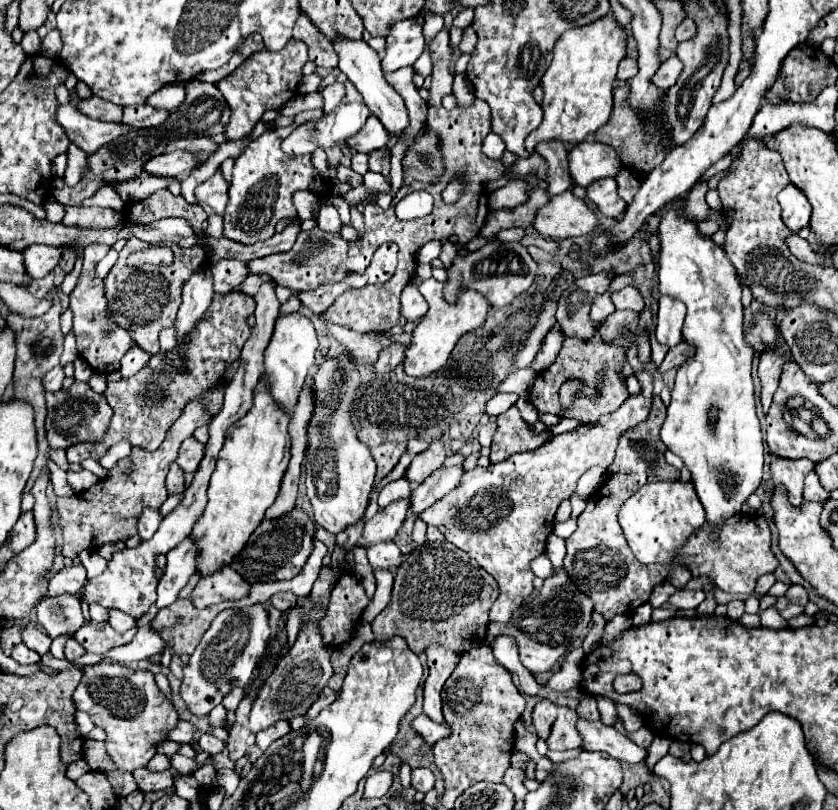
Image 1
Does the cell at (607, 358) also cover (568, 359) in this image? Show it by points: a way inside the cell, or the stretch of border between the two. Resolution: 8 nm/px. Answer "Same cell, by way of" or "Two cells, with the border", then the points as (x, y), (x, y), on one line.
Same cell, by way of (597, 364), (578, 364)

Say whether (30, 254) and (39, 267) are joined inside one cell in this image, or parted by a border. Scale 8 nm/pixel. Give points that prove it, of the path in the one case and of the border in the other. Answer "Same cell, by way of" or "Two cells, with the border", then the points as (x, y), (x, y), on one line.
Same cell, by way of (34, 261)

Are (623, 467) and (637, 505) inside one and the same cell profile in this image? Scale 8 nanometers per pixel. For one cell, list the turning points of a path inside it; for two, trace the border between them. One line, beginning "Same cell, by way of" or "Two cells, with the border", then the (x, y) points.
Two cells, with the border (622, 528), (618, 522), (618, 514), (626, 500), (629, 500), (639, 489), (642, 489), (642, 486), (658, 482)

